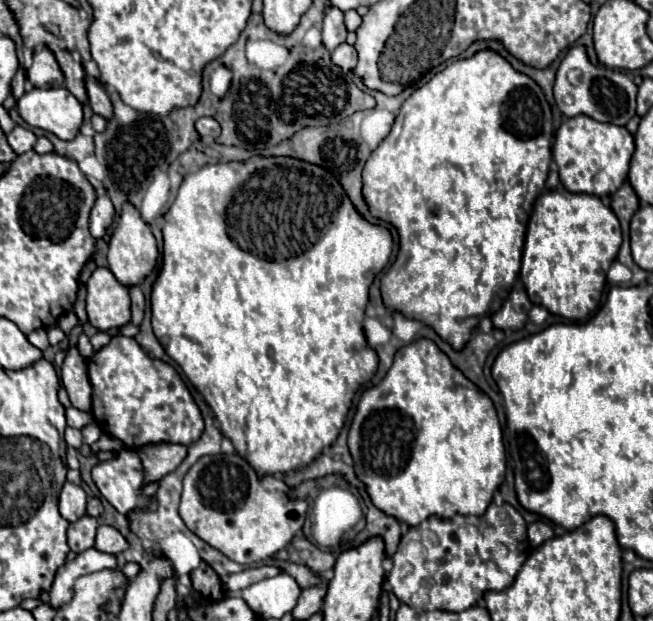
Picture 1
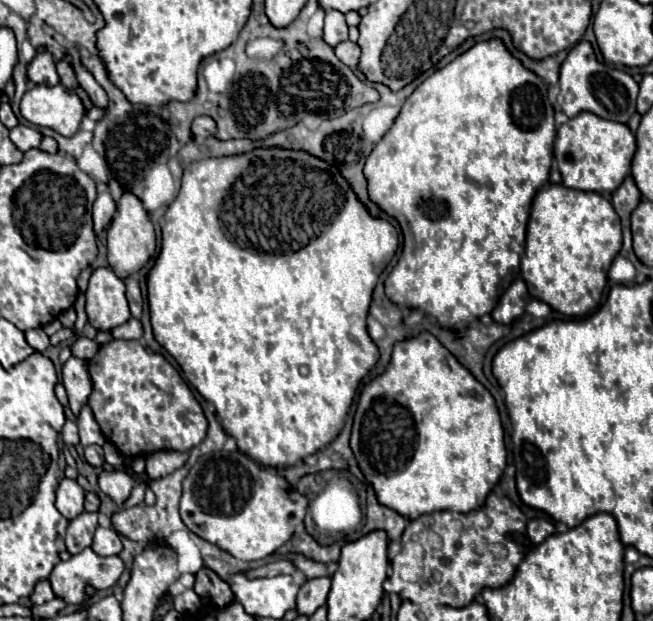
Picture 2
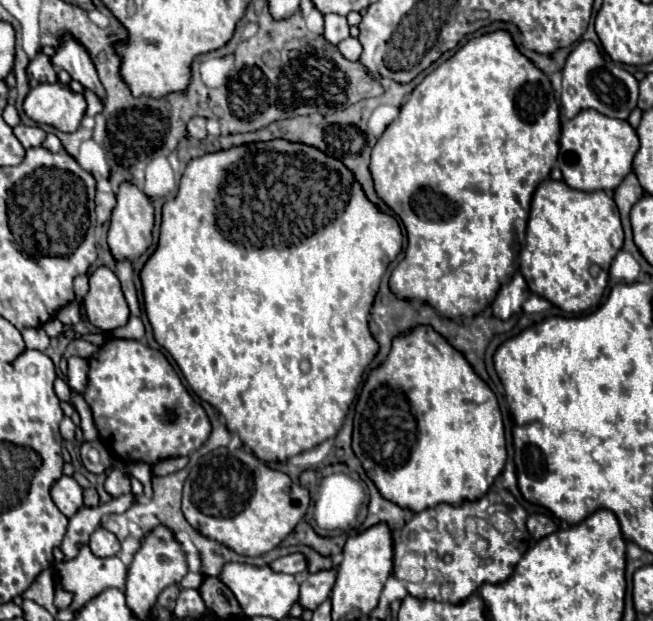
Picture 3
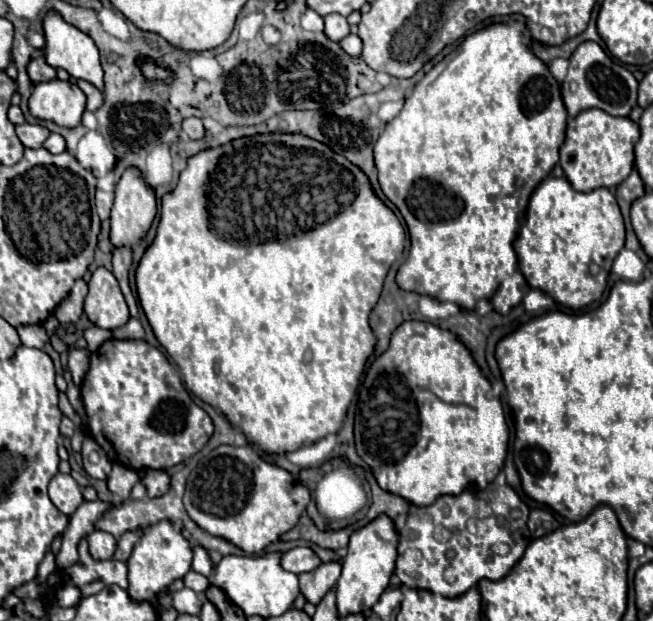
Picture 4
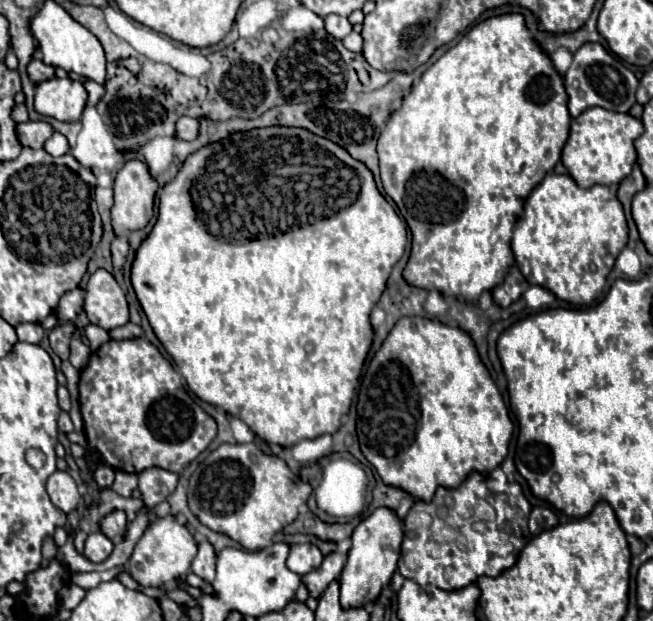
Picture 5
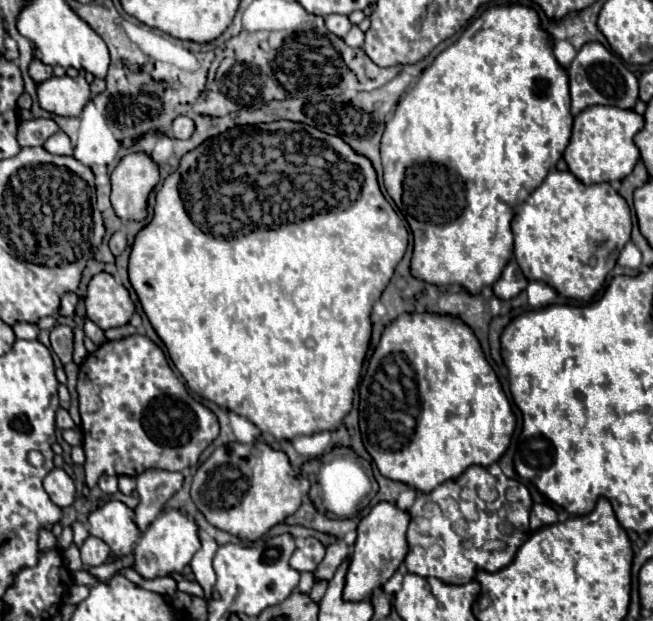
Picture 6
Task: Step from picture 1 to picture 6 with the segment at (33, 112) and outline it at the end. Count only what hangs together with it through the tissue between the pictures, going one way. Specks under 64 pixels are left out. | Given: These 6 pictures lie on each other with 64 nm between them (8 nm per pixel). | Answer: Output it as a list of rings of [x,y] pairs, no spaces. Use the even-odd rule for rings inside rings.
[[[84,74],[78,76],[52,76],[38,84],[38,102],[44,110],[58,116],[78,116],[90,100],[90,84]]]

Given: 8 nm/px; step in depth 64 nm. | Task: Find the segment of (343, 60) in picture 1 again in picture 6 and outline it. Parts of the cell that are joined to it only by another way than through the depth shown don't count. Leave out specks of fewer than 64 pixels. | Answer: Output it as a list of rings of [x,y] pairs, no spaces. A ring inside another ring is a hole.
[[[354,24],[352,28],[350,28],[350,32],[344,36],[344,42],[348,44],[348,46],[354,46],[354,48],[360,48],[362,44],[364,44],[364,32]]]

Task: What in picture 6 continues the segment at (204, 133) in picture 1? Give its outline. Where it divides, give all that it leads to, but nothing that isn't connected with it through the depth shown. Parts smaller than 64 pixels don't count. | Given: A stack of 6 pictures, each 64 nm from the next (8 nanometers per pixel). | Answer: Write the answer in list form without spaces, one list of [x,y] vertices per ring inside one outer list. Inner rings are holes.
[[[178,116],[174,122],[172,122],[172,128],[170,128],[170,136],[172,138],[180,138],[180,140],[186,140],[190,138],[194,132],[194,122],[186,116]]]

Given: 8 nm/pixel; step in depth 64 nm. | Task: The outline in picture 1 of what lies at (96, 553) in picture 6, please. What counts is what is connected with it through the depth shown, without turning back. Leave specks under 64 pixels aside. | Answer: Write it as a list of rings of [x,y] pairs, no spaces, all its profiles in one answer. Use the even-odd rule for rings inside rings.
[[[98,526],[94,548],[98,552],[118,554],[118,552],[124,552],[128,548],[128,542],[124,540],[124,536],[116,528],[112,528],[112,526]]]

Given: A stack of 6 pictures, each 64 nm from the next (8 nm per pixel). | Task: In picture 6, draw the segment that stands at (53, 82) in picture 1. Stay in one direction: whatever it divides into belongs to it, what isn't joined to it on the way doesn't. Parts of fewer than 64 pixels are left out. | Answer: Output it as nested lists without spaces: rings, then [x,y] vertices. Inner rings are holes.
[[[32,60],[32,64],[30,64],[30,76],[32,76],[32,80],[36,84],[40,84],[40,82],[52,78],[52,68],[48,64],[40,62],[40,60]]]

